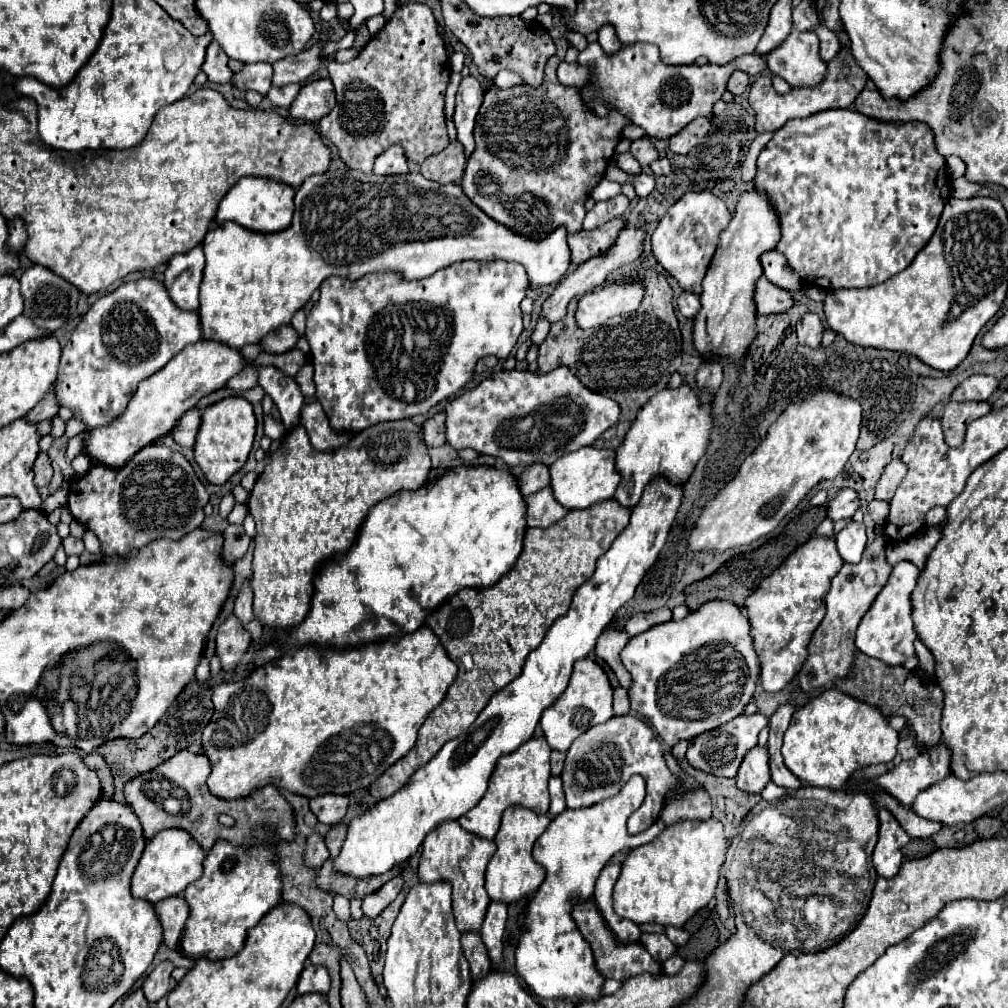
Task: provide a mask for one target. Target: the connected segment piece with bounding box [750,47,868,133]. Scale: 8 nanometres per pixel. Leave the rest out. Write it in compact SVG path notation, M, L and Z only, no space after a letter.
M842 47L838 55L828 63L826 77L816 87L792 87L788 93L780 95L772 87L772 81L768 75L762 75L754 81L750 87L750 105L756 111L756 131L778 131L786 121L796 117L810 117L814 113L826 111L826 109L850 109L858 93L864 89L868 77L866 73L856 65L852 53L848 47Z

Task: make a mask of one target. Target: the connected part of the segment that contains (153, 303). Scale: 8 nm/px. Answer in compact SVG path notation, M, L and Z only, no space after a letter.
M142 277L138 281L122 283L116 291L100 297L90 311L82 317L78 327L74 329L68 345L62 351L60 367L58 367L58 381L56 393L62 407L68 407L74 417L86 423L88 429L108 425L122 409L126 409L136 385L160 371L176 353L180 353L186 345L196 343L202 339L200 315L198 311L184 311L178 309L162 283L152 277Z

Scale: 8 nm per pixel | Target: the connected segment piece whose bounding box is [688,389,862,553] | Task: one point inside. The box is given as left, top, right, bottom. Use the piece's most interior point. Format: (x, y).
(812, 440)

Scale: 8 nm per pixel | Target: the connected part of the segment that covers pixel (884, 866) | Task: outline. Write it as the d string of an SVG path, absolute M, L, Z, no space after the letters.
M884 807L878 809L878 819L880 819L880 831L872 861L880 877L894 877L902 865L900 849L910 841L910 837L888 809Z

